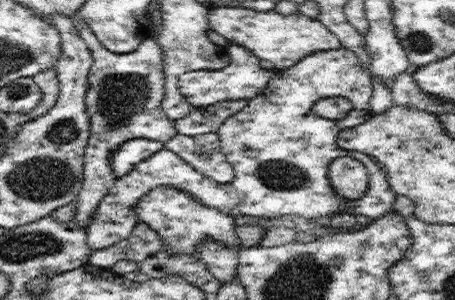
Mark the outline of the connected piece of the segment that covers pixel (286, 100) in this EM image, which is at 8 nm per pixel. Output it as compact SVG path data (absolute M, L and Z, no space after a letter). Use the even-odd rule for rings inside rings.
M343 46L339 49L310 53L287 70L275 71L267 87L259 95L250 99L240 112L226 119L219 131L216 131L220 139L222 153L233 166L235 174L233 181L217 183L204 173L199 173L193 165L185 163L175 153L164 148L145 158L145 161L140 161L129 173L116 178L109 193L99 202L92 222L86 229L87 243L92 249L107 249L114 243L129 237L134 232L136 224L139 223L138 219L133 217L134 207L141 197L160 185L168 185L180 189L182 192L190 193L194 200L199 200L202 204L214 207L221 213L226 213L234 218L239 215L278 218L282 215L295 214L322 221L327 220L333 214L341 213L341 211L353 212L355 215L366 215L373 219L385 217L386 213L394 210L397 193L388 182L384 166L373 161L373 158L365 153L337 147L338 135L341 131L357 127L373 116L370 106L372 91L372 74L369 70L362 68L356 53ZM331 96L345 98L352 103L351 111L345 117L330 120L318 116L313 111L316 101ZM347 156L358 159L368 169L369 174L370 188L363 197L353 201L338 197L328 180L329 164L337 158Z

